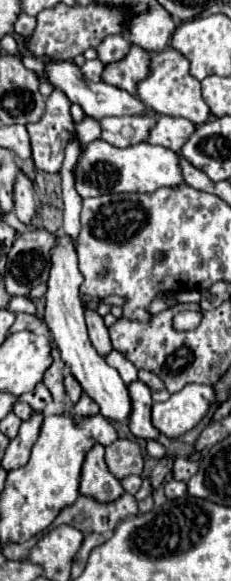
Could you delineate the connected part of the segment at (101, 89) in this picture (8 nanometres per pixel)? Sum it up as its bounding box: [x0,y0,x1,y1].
[47,61,149,119]

